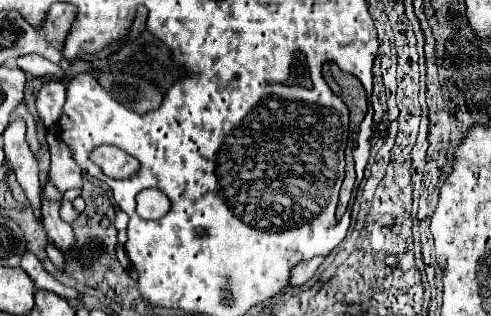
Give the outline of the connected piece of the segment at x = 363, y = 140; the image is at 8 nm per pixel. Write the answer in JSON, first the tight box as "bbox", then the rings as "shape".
{"bbox":[355,132,371,180],"shape":[[[361,132],[361,134],[357,136],[357,148],[355,148],[355,170],[357,170],[357,180],[363,178],[363,170],[365,170],[367,160],[369,160],[369,140],[371,140],[371,134]]]}

